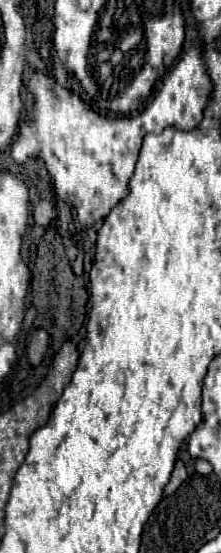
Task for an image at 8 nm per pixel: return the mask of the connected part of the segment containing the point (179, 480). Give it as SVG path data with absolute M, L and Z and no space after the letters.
M177 460L175 470L173 470L173 476L171 476L169 484L165 486L165 494L173 494L173 492L175 492L175 490L185 482L185 478L187 477L188 473L185 466L183 466L183 462L181 462L181 460Z

